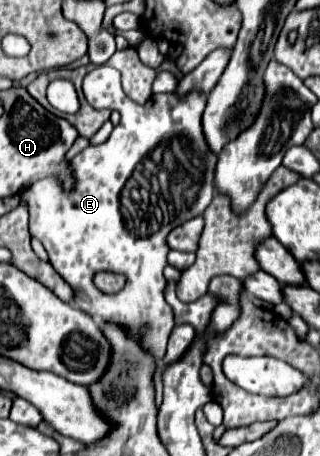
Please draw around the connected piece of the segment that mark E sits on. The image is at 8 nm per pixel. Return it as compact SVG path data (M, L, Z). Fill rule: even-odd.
M101 65L85 75L83 95L95 109L117 109L121 113L121 123L105 143L91 145L71 159L77 177L77 187L71 193L63 193L61 185L53 177L47 177L33 183L21 195L21 201L29 207L29 231L47 249L55 271L71 283L75 291L73 305L89 313L99 325L115 323L125 329L125 333L155 357L157 365L161 365L169 333L175 327L173 309L163 297L167 285L163 269L169 253L165 237L177 225L203 215L213 201L217 155L209 153L209 145L205 145L205 135L201 133L201 113L205 111L207 93L201 93L199 89L191 89L185 95L157 93L151 95L145 105L139 105L123 93L119 73L111 73L109 65ZM98 271L123 273L127 283L119 293L101 293L93 285L93 273Z

